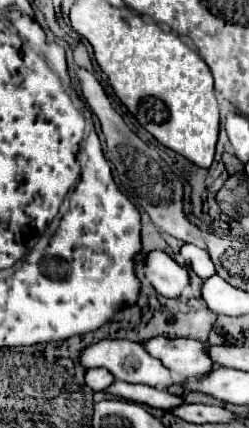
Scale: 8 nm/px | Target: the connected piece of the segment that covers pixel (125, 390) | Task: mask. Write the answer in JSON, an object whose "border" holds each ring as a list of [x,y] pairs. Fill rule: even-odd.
{"border":[[[115,381],[109,391],[117,397],[123,397],[123,399],[129,399],[135,403],[145,403],[145,405],[151,405],[151,407],[163,409],[163,411],[171,411],[171,409],[185,403],[181,397],[171,395],[167,391],[159,391],[159,389],[149,387],[149,385],[131,385],[131,383]]]}

